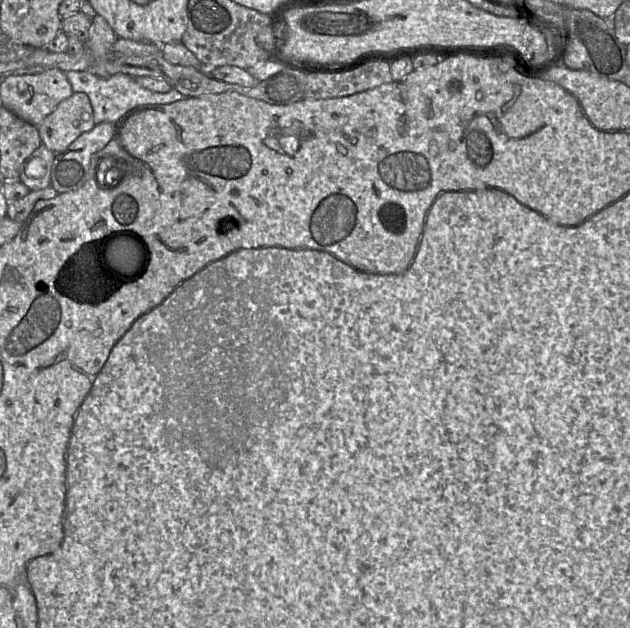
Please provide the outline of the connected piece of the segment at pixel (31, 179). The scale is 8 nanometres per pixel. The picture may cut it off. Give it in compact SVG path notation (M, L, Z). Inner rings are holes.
M42 144L25 160L21 167L19 180L30 191L49 187L54 156L55 153Z

